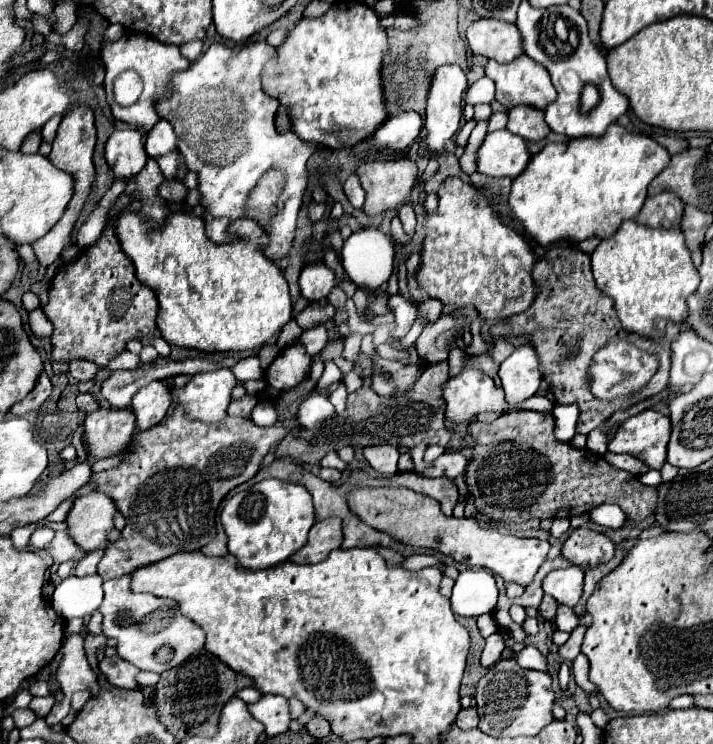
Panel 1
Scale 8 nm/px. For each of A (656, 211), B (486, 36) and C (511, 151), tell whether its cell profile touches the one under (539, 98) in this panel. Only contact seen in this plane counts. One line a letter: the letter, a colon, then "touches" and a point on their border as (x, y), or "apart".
A: apart
B: touches (507, 62)
C: apart

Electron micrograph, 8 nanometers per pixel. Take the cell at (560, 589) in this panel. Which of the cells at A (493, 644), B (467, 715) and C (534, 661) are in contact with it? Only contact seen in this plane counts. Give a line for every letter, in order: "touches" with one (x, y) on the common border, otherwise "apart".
A: apart
B: apart
C: apart

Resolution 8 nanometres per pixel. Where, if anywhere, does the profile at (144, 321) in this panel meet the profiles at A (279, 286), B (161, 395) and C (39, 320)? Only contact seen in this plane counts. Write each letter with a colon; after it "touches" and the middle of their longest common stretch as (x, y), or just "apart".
A: touches (137, 276)
B: apart
C: touches (49, 321)

